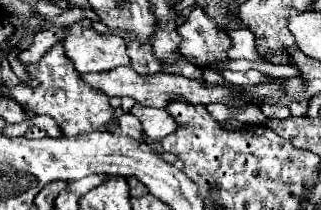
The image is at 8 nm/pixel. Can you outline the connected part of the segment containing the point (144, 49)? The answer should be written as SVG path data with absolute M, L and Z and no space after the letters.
M132 41L128 45L128 55L132 59L132 69L146 75L146 73L158 73L160 71L160 61L154 59L152 45L140 45L138 41Z

